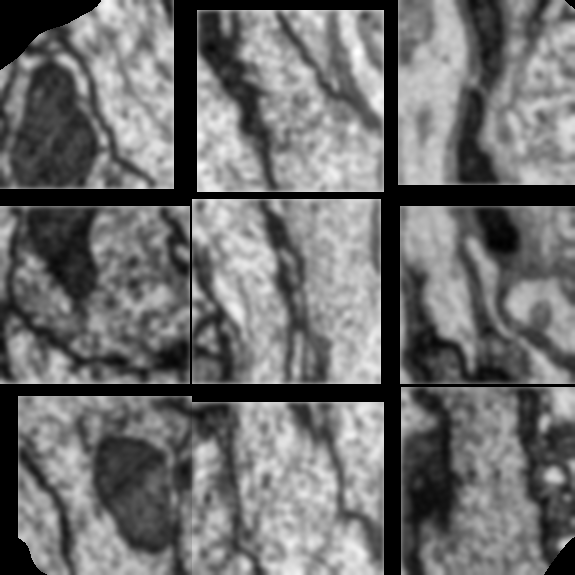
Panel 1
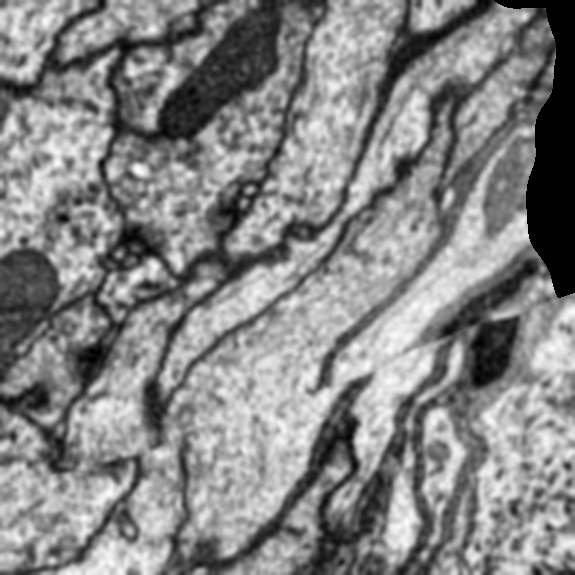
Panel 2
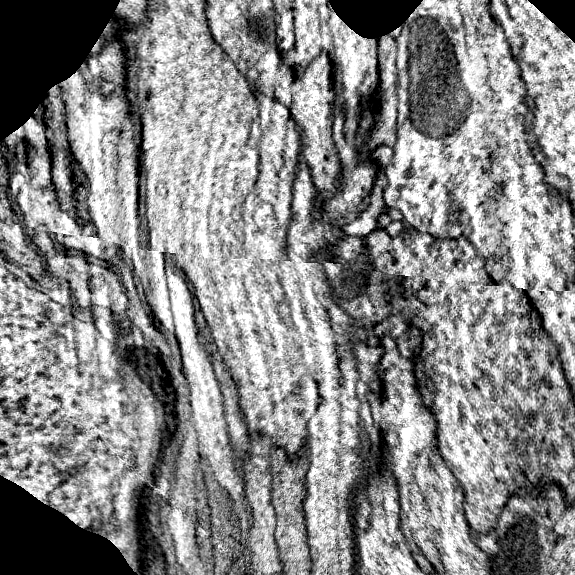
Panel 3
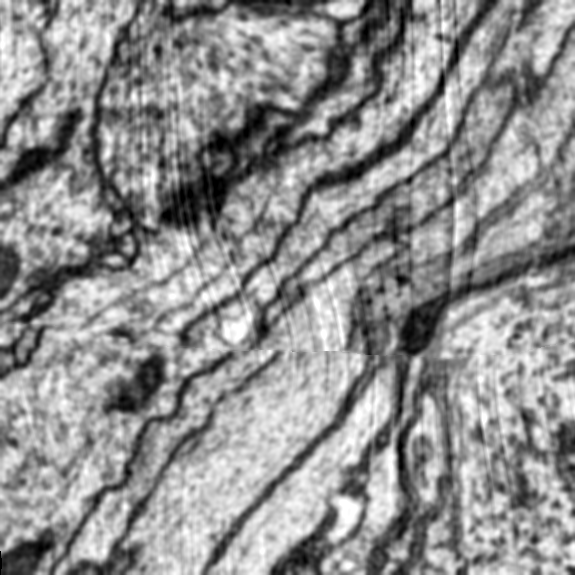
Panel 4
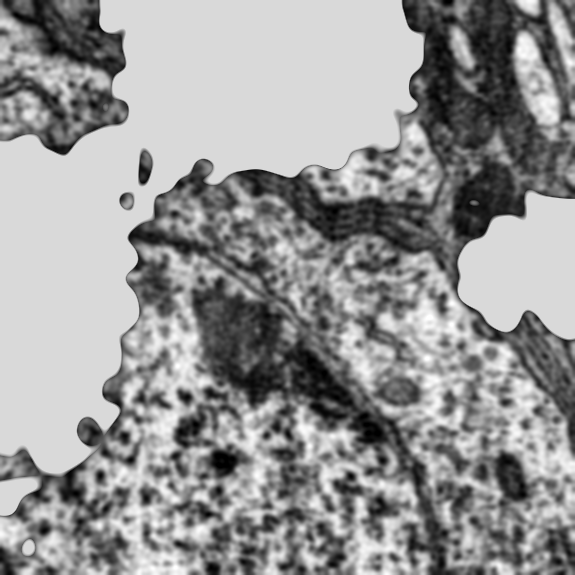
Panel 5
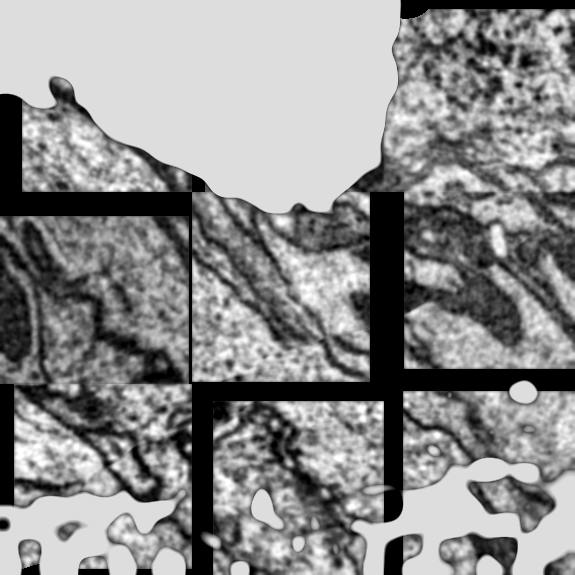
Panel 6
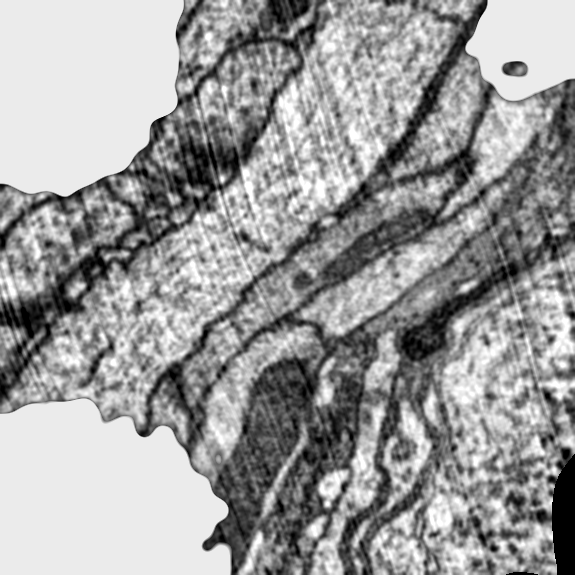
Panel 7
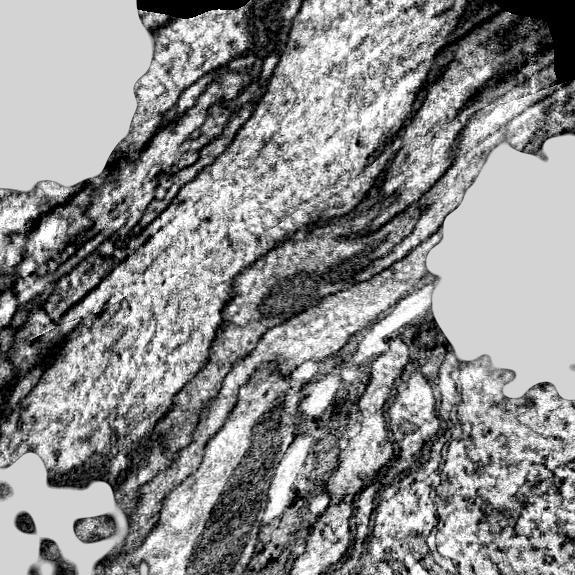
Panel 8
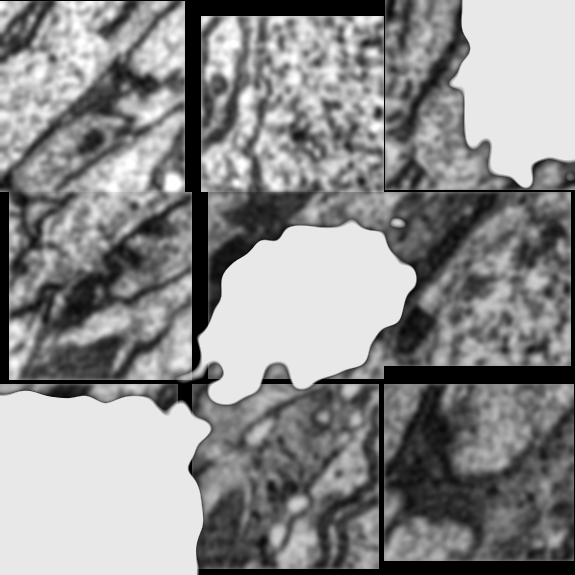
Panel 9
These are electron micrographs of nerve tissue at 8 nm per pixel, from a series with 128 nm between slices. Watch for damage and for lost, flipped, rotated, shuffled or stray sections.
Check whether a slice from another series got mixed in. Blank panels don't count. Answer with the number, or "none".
5

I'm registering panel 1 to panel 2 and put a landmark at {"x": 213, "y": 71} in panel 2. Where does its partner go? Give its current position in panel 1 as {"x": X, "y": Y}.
{"x": 50, "y": 220}

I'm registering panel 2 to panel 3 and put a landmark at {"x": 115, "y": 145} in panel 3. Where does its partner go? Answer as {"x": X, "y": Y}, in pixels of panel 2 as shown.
{"x": 313, "y": 497}

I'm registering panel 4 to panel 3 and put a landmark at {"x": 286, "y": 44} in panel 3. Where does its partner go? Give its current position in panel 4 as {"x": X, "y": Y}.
{"x": 110, "y": 473}

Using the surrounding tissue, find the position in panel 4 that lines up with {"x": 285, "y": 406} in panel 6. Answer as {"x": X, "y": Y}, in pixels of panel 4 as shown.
{"x": 135, "y": 253}

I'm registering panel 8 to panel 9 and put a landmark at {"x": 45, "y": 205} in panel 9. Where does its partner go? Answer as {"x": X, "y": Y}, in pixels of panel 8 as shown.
{"x": 24, "y": 395}

